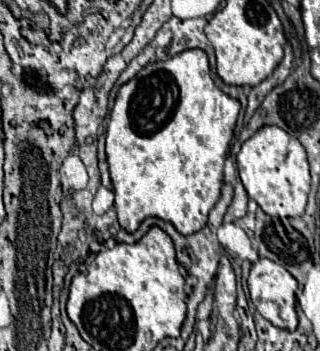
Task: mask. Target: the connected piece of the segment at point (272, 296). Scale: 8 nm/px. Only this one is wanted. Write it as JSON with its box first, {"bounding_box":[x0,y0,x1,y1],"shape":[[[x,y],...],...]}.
{"bounding_box":[248,258,298,330],"shape":[[[260,258],[252,264],[248,276],[250,300],[256,310],[278,328],[294,330],[298,326],[294,302],[298,284],[294,276],[280,264]]]}

